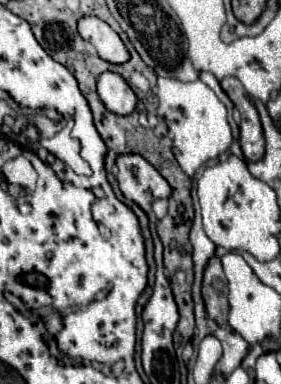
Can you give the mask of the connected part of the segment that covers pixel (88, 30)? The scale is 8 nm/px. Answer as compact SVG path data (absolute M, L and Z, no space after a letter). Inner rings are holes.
M82 16L78 20L78 32L84 40L96 46L100 58L114 62L114 64L126 62L130 58L120 36L98 16Z

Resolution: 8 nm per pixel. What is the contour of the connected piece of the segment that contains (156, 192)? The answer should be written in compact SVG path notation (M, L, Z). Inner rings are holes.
M122 154L116 160L118 166L118 184L122 194L136 202L146 214L152 216L152 202L156 198L168 198L172 188L168 186L168 182L164 180L164 176L160 176L160 172L142 156L138 154Z

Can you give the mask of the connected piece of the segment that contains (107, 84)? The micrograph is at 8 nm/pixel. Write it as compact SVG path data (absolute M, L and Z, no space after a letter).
M102 72L98 76L98 94L104 106L114 114L130 114L136 108L136 94L118 72Z

